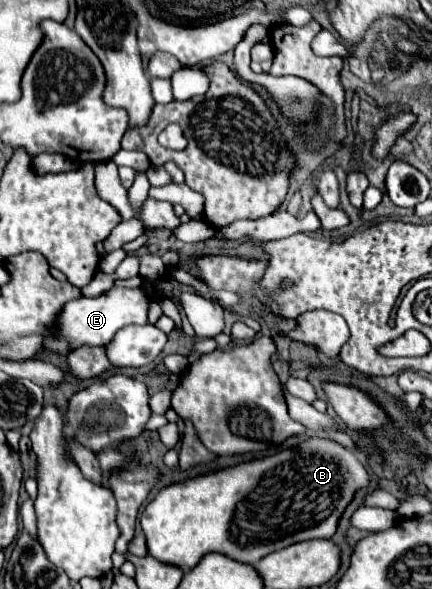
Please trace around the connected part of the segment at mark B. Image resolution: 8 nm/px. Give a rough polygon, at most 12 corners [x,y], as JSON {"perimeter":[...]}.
{"perimeter":[[307,438],[161,488],[149,554],[257,564],[331,538],[369,488],[353,450]]}

